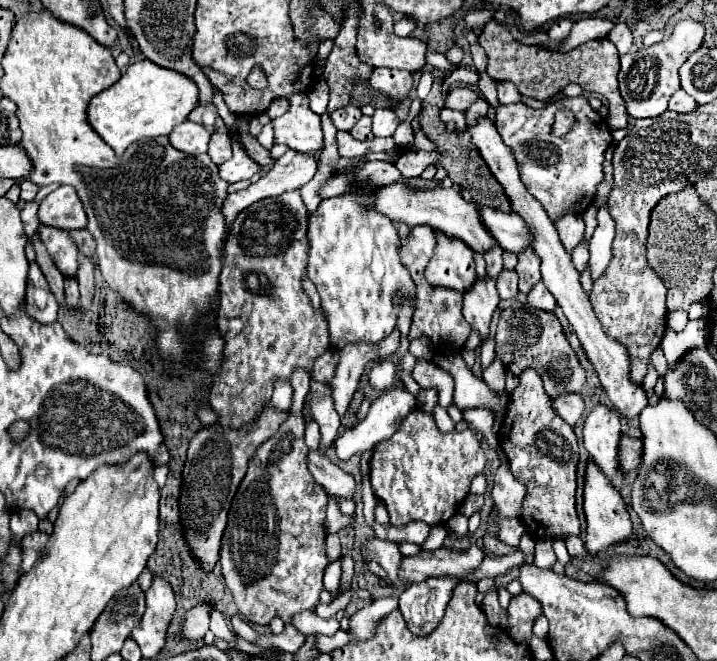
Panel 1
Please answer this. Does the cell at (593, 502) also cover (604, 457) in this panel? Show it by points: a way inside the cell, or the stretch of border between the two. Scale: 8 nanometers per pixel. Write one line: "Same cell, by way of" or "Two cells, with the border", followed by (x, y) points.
Two cells, with the border (590, 460), (594, 461), (594, 464), (597, 464), (598, 468), (602, 469), (603, 475), (606, 475), (609, 481), (613, 481), (615, 483)

